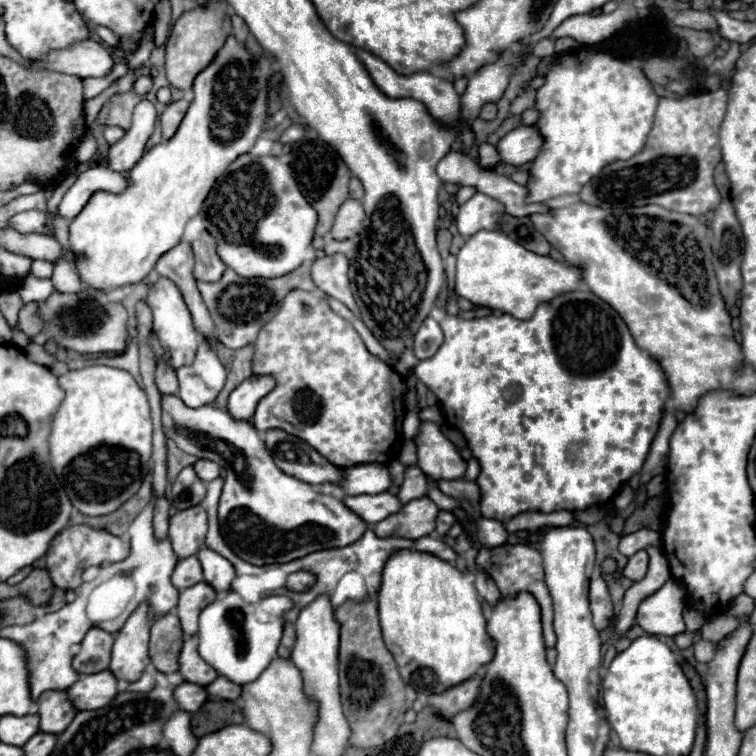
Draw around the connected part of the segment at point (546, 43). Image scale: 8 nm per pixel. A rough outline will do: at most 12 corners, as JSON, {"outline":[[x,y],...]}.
{"outline":[[541,40],[531,48],[531,52],[539,58],[553,56],[555,46],[553,40]]}

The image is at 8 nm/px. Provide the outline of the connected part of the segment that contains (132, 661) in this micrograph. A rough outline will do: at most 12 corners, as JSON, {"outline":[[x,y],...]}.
{"outline":[[149,602],[119,630],[109,670],[135,682],[151,662]]}

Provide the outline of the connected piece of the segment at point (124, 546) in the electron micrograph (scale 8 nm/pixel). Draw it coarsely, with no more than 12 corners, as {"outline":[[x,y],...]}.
{"outline":[[89,526],[65,528],[47,550],[57,588],[89,566],[121,562],[131,544]]}

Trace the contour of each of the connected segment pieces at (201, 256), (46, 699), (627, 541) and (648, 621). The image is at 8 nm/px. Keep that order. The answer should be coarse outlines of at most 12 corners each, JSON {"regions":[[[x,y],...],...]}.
{"regions":[[[215,240],[207,252],[195,252],[195,278],[215,282],[225,264],[215,252]],[[65,690],[39,696],[41,732],[61,734],[77,714]],[[637,530],[621,538],[619,552],[633,556],[649,544],[661,546],[655,530]],[[669,580],[647,596],[637,624],[653,636],[685,632],[685,588]]]}

